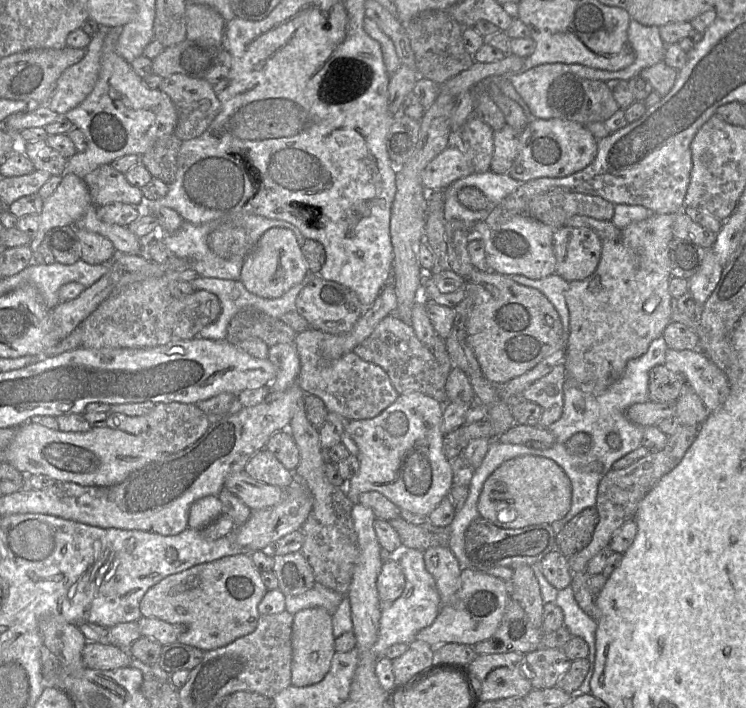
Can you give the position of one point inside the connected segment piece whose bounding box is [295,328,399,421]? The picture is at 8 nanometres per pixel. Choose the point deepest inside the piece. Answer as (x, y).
(354, 388)

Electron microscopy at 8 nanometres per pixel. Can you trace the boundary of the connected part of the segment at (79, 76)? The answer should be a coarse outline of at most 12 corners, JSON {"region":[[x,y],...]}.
{"region":[[108,27],[57,80],[47,104],[64,115],[93,90]]}

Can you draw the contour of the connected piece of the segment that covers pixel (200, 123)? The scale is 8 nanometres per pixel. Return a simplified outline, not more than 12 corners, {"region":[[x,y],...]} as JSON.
{"region":[[172,74],[170,97],[182,141],[202,135],[221,111],[205,78]]}

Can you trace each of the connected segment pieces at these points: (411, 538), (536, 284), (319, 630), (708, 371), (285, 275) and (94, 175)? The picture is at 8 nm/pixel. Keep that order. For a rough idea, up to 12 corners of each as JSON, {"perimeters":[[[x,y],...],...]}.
{"perimeters":[[[388,521],[402,547],[448,547],[450,530],[430,522]],[[557,274],[538,280],[509,275],[517,284],[537,289],[559,314],[565,344],[569,310],[565,293],[569,282]],[[294,614],[291,684],[324,679],[336,652],[332,614]],[[668,348],[710,413],[729,397],[725,373],[699,350]],[[266,231],[240,280],[278,298],[309,273],[294,233]],[[104,164],[83,178],[97,207],[143,207],[141,188]]]}

